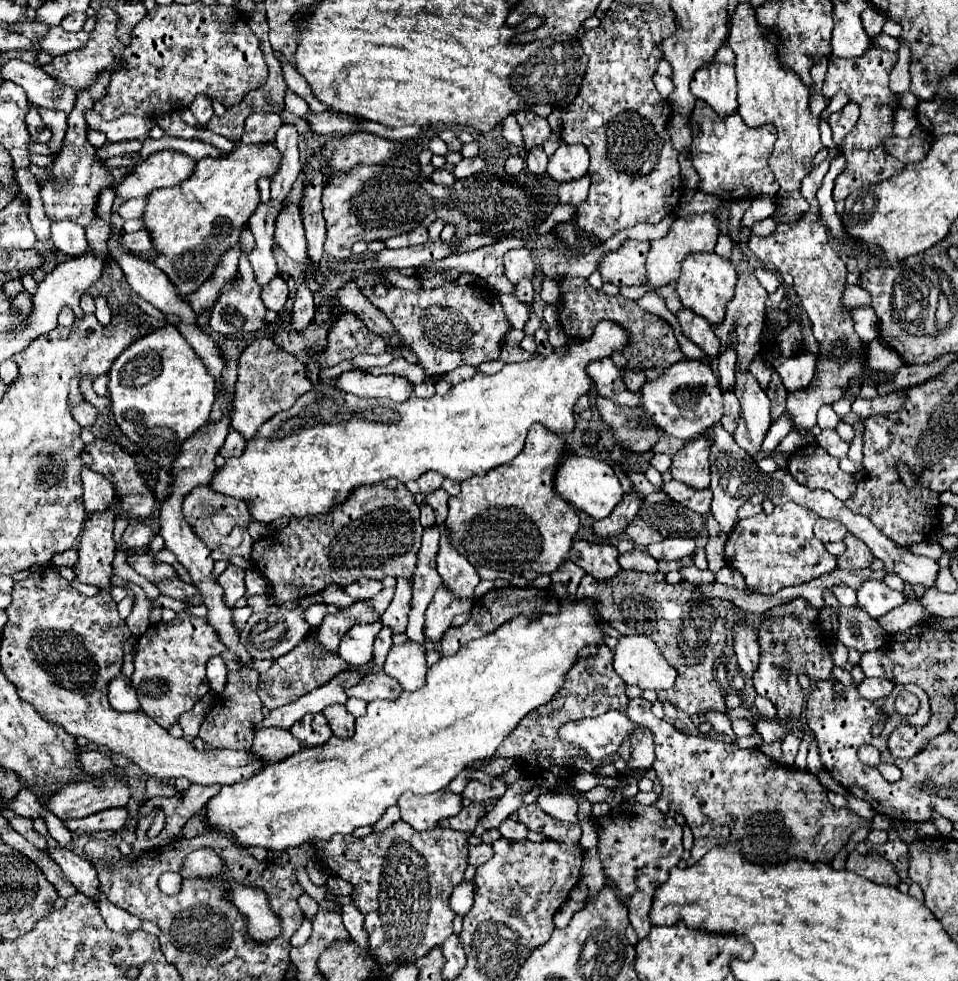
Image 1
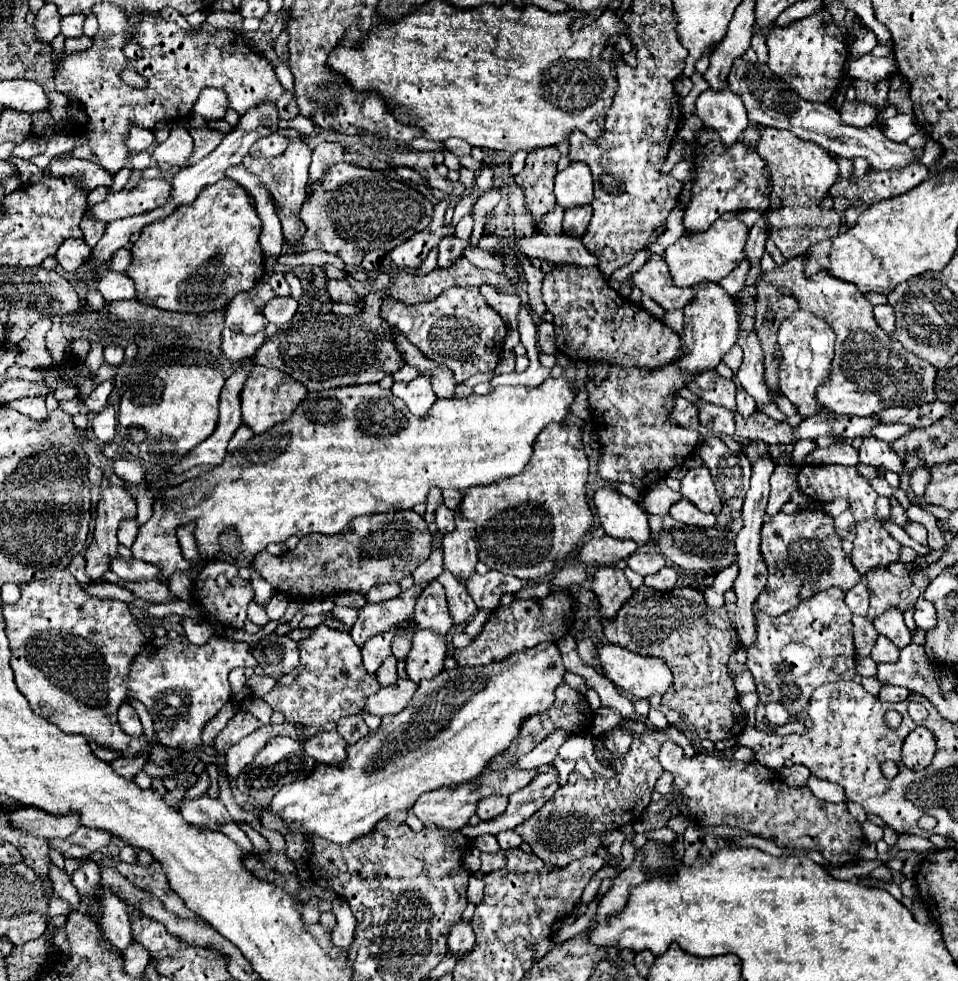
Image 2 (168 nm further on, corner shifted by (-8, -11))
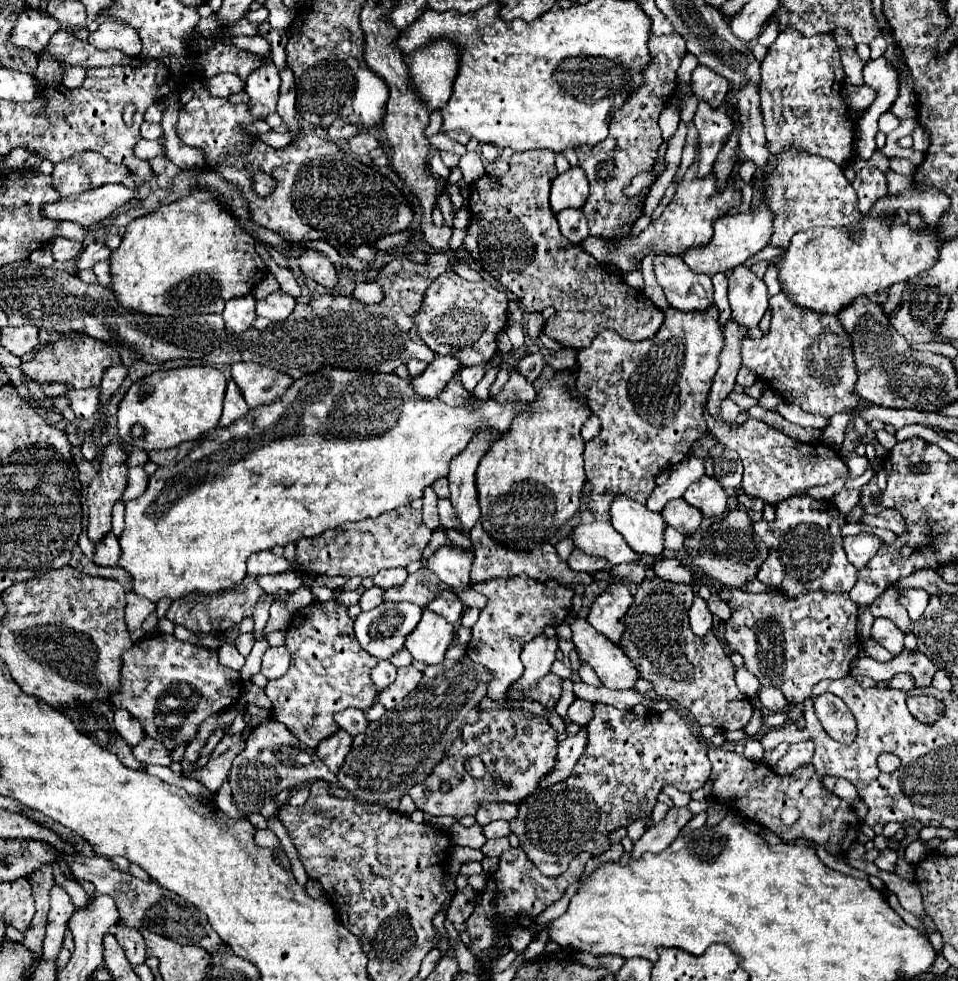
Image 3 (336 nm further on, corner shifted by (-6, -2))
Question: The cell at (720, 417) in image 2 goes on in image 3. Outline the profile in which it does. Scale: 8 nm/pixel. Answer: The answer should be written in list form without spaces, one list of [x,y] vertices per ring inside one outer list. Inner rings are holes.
[[[724,399],[722,405],[720,405],[720,413],[722,413],[724,421],[734,421],[740,413],[740,407],[732,399]]]

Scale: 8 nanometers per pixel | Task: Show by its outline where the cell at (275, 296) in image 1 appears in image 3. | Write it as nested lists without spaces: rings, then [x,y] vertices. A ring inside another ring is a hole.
[[[276,291],[276,293],[270,293],[266,299],[256,303],[256,315],[278,323],[292,313],[294,305],[296,305],[294,297],[282,293],[282,291]]]

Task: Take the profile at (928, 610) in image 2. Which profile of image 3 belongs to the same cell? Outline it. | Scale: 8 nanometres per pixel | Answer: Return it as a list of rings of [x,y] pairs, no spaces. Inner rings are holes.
[[[906,589],[898,597],[900,605],[906,607],[906,611],[908,611],[912,621],[922,617],[922,613],[924,613],[924,609],[928,605],[928,599],[930,599],[930,595],[924,589]]]

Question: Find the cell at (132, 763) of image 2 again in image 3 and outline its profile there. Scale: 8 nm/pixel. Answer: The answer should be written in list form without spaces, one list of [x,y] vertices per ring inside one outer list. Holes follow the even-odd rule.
[[[144,737],[140,747],[134,747],[132,753],[138,761],[144,761],[144,763],[156,763],[156,765],[170,765],[172,763],[170,751],[166,751],[162,745],[158,745],[158,741],[154,741],[150,737]]]

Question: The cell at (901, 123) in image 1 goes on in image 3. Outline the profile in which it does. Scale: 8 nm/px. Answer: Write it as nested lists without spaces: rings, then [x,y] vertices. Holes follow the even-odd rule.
[[[886,111],[884,115],[880,115],[880,121],[878,121],[878,127],[880,127],[880,131],[882,133],[890,133],[890,131],[894,131],[896,127],[898,127],[898,123],[900,123],[900,119],[898,117],[894,117],[890,111]]]

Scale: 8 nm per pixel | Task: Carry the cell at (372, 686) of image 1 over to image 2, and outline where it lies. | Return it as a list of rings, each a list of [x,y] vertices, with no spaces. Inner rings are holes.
[[[398,678],[394,686],[380,688],[376,694],[368,696],[364,710],[370,714],[376,714],[376,716],[400,714],[412,700],[414,692],[416,692],[416,684],[412,680]]]

